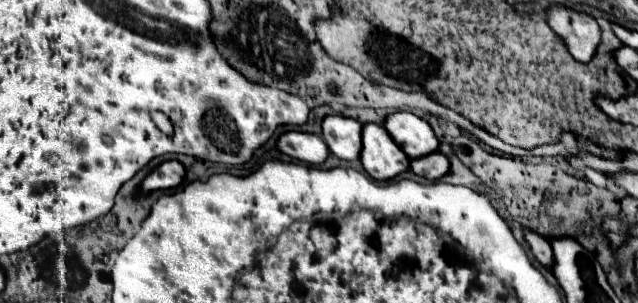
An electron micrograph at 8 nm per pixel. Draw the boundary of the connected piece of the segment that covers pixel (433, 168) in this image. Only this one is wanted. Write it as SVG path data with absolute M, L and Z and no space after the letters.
M434 152L434 154L428 154L424 158L418 158L418 160L412 160L410 162L410 168L414 174L422 176L422 178L428 178L428 180L440 180L444 174L448 174L450 170L450 160L442 154L442 152Z

